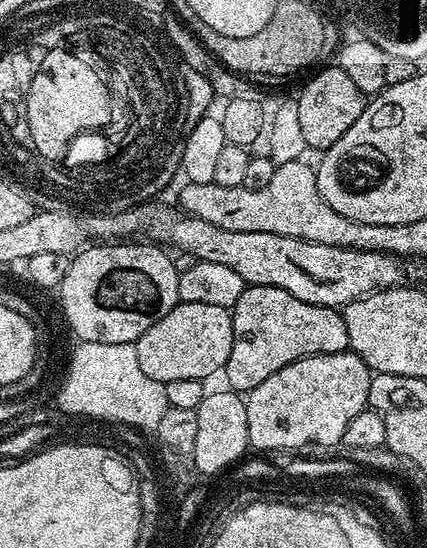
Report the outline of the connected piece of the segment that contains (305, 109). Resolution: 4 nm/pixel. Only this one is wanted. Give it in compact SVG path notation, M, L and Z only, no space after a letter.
M329 64L325 70L317 69L312 79L304 86L304 91L295 99L298 104L298 121L302 127L305 147L312 146L317 152L323 152L346 136L350 124L362 116L366 105L365 91L335 64Z

